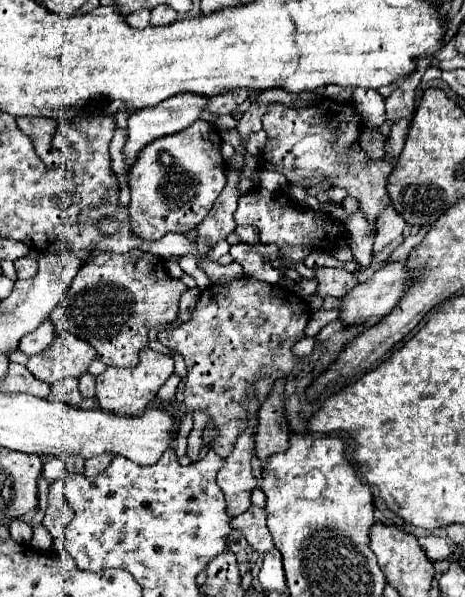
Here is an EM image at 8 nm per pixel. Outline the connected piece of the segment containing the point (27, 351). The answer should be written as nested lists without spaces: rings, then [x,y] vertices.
[[[48,317],[48,319],[44,319],[34,331],[30,331],[30,333],[26,333],[22,339],[20,339],[20,351],[24,353],[24,355],[38,355],[38,353],[42,353],[48,345],[50,345],[50,341],[54,339],[54,325],[52,325],[52,319]]]

